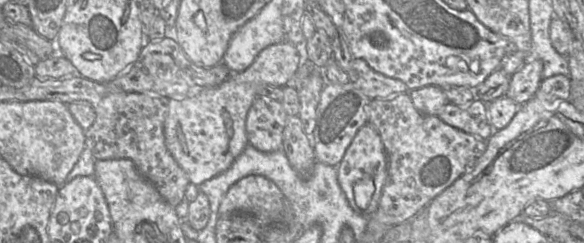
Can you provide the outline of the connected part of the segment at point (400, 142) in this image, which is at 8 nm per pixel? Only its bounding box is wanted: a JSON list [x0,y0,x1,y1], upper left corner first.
[367,91,486,226]

